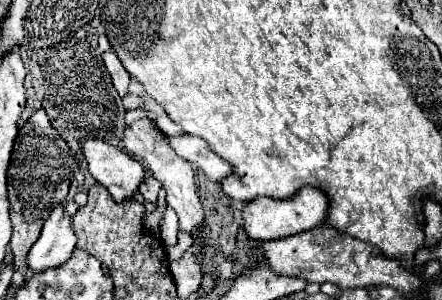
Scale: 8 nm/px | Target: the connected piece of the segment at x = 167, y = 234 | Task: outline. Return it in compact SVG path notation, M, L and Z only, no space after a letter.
M167 208L165 210L165 218L163 218L163 224L161 224L161 238L167 246L175 246L177 244L177 216L173 212L173 208Z

